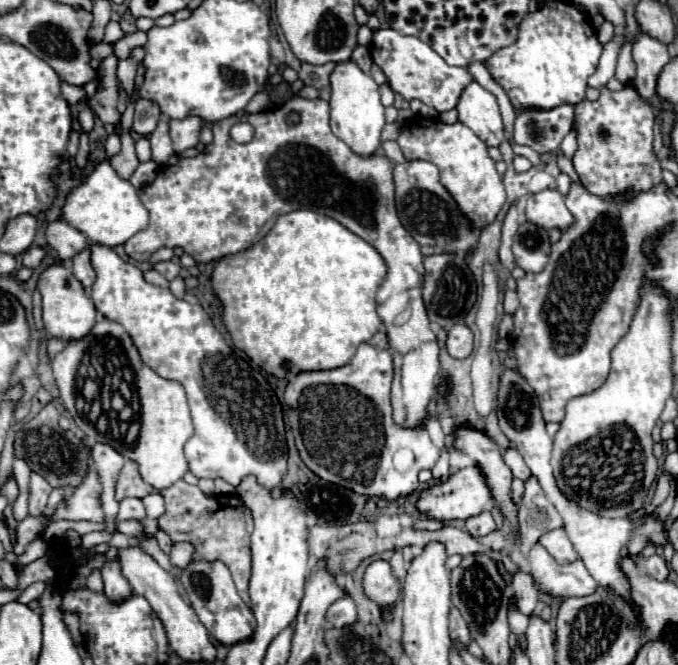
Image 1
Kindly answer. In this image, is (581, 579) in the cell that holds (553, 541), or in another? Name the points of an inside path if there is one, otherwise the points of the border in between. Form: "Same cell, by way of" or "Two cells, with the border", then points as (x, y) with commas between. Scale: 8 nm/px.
Two cells, with the border (539, 541), (549, 551), (549, 554), (551, 554), (551, 556), (553, 556), (553, 558), (560, 565), (570, 565), (577, 563)

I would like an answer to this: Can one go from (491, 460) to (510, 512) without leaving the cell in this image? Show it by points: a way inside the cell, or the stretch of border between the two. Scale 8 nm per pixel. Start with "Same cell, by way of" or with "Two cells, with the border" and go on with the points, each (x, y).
Same cell, by way of (501, 486)

